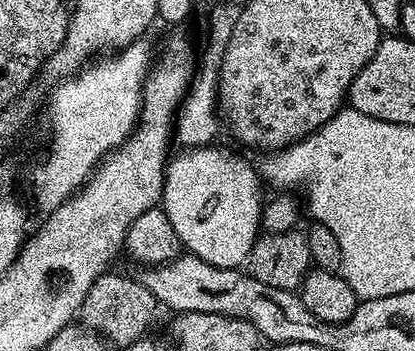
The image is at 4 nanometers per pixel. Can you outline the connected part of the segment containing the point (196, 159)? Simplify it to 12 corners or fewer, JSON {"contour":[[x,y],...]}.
{"contour":[[216,146],[167,164],[185,252],[240,269],[261,234],[257,168]]}

